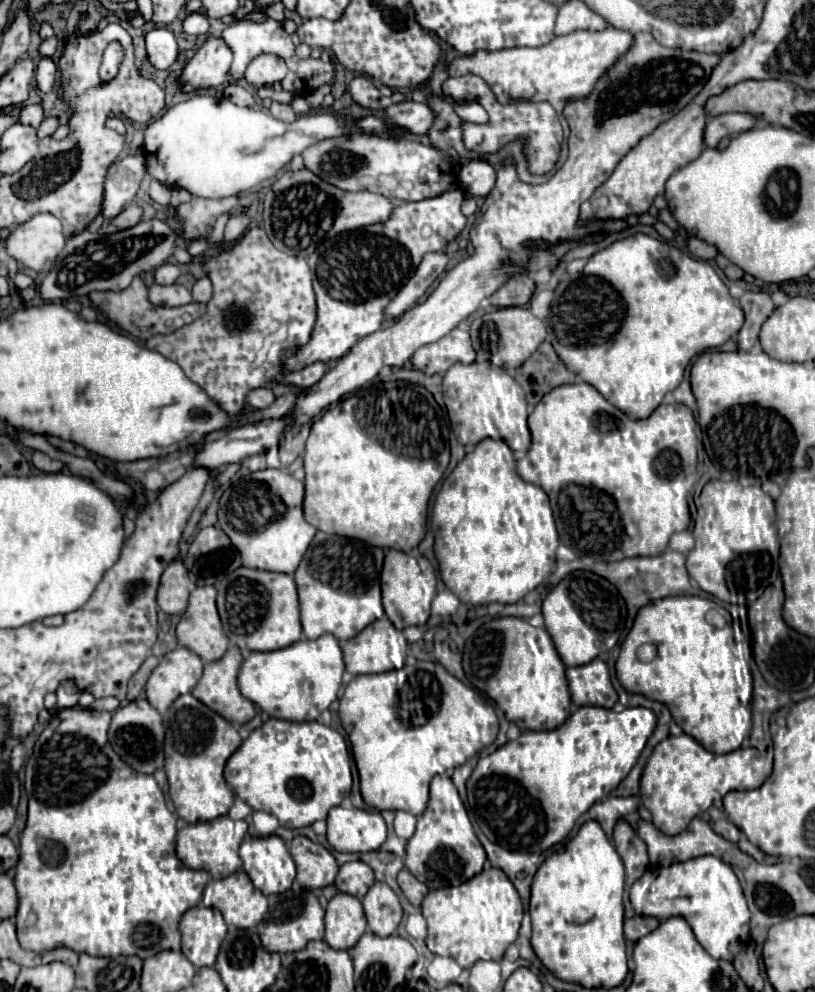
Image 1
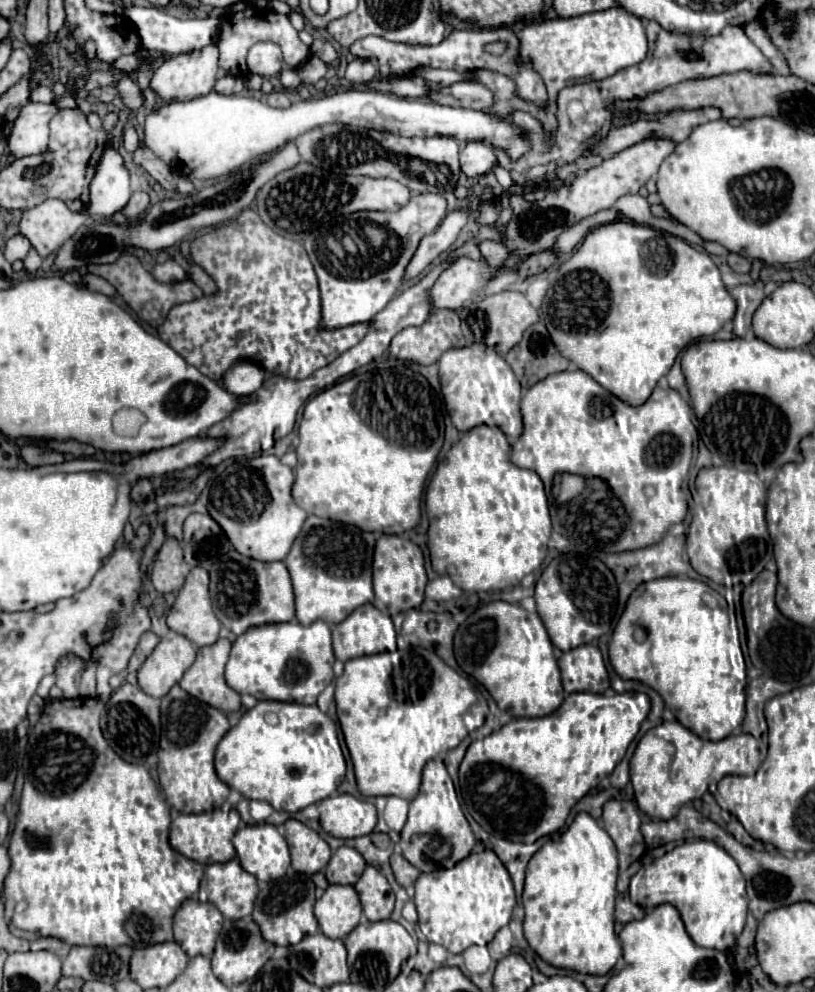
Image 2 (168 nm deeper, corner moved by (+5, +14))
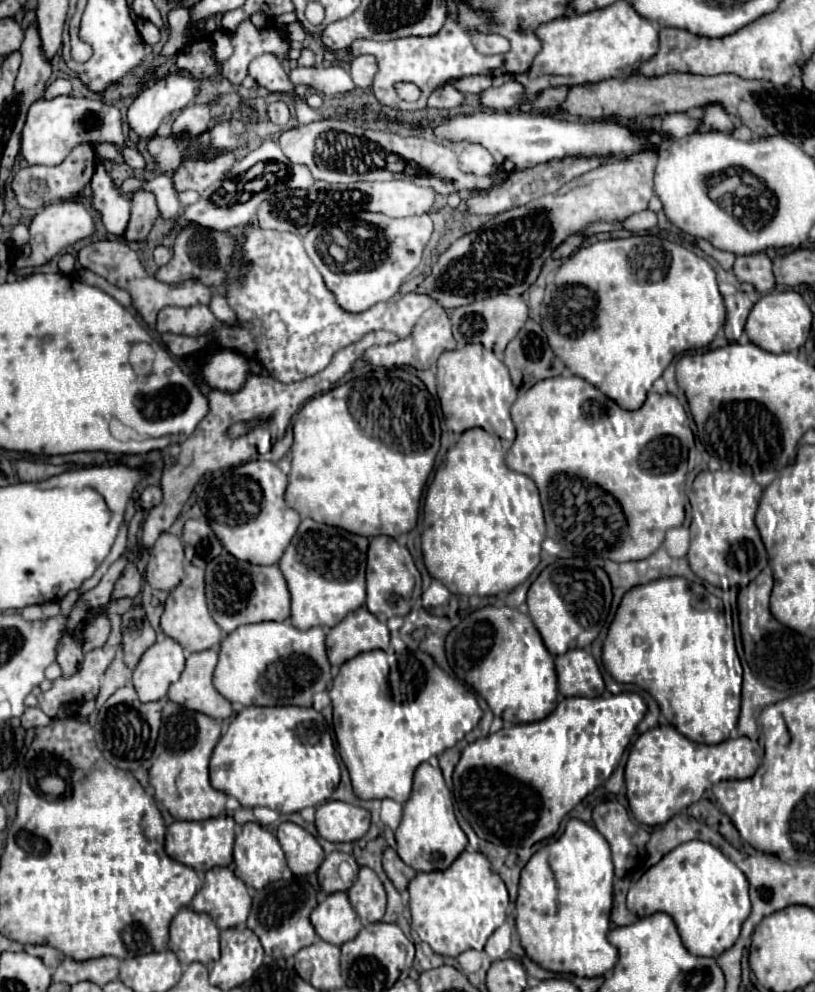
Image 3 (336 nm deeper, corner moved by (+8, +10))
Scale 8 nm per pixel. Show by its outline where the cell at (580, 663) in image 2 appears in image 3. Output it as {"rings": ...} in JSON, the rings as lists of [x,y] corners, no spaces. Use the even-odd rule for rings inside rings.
{"rings":[[[569,650],[555,658],[559,692],[563,696],[585,696],[597,698],[605,692],[603,676],[597,668],[597,662],[585,650]]]}

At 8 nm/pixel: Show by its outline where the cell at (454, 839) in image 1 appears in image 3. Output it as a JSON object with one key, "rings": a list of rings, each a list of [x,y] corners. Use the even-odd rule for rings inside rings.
{"rings":[[[423,762],[415,772],[413,794],[403,806],[403,820],[395,830],[395,840],[399,858],[417,872],[447,870],[467,846],[467,836],[455,818],[451,792],[443,780],[443,774],[429,762]]]}

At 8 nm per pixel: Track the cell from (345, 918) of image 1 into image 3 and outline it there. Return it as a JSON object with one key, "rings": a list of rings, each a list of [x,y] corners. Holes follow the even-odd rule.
{"rings":[[[345,892],[329,894],[311,912],[311,924],[319,938],[337,946],[355,938],[363,926]]]}

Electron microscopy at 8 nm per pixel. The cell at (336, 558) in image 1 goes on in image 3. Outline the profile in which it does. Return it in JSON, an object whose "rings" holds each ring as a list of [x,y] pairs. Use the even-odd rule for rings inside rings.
{"rings":[[[311,518],[299,524],[279,568],[291,592],[291,622],[299,630],[337,626],[351,610],[365,604],[365,566],[369,540],[341,528],[317,524]]]}

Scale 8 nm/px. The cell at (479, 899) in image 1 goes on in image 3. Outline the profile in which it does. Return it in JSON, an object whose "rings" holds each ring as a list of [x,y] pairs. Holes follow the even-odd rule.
{"rings":[[[463,852],[447,870],[419,872],[409,886],[411,928],[435,954],[459,956],[475,948],[483,950],[487,938],[505,922],[509,894],[501,876],[481,852]]]}

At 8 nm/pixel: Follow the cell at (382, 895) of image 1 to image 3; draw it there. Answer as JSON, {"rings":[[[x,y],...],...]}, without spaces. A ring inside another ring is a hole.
{"rings":[[[363,866],[359,870],[357,882],[347,890],[347,894],[359,918],[363,920],[363,924],[381,922],[387,908],[387,896],[385,896],[381,880],[371,868]]]}

